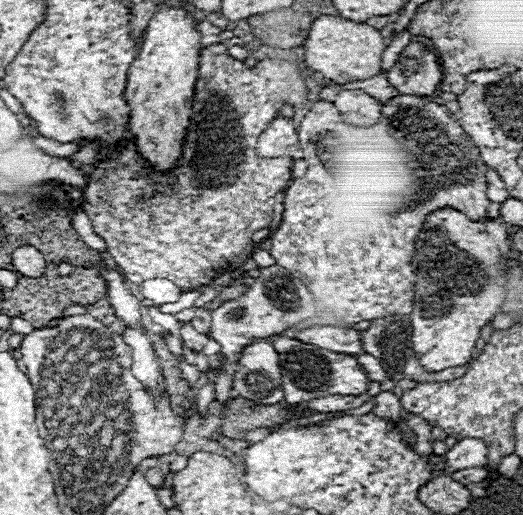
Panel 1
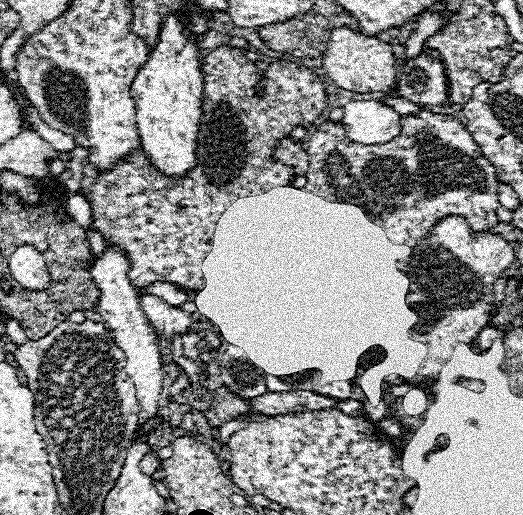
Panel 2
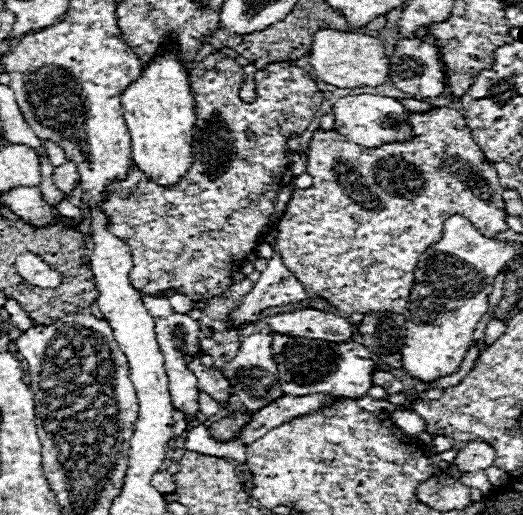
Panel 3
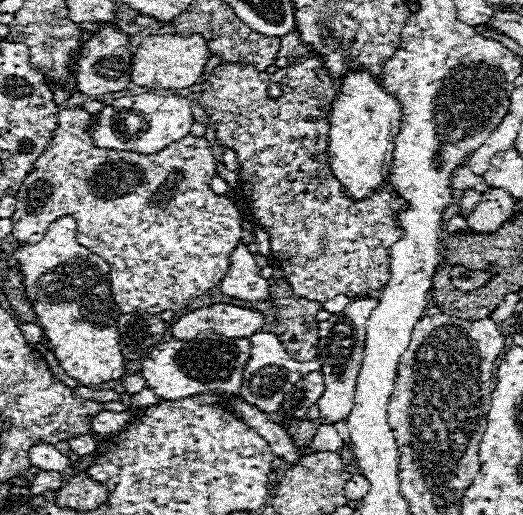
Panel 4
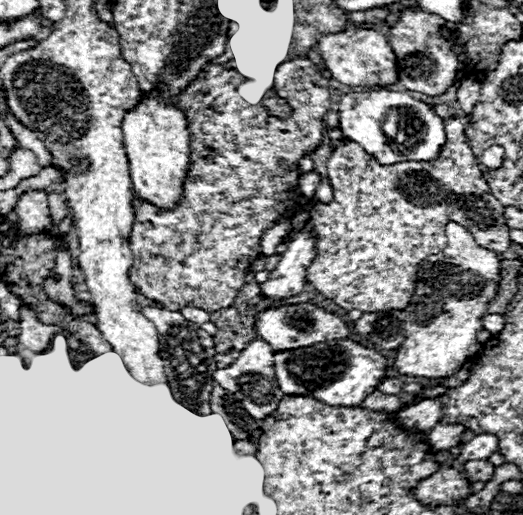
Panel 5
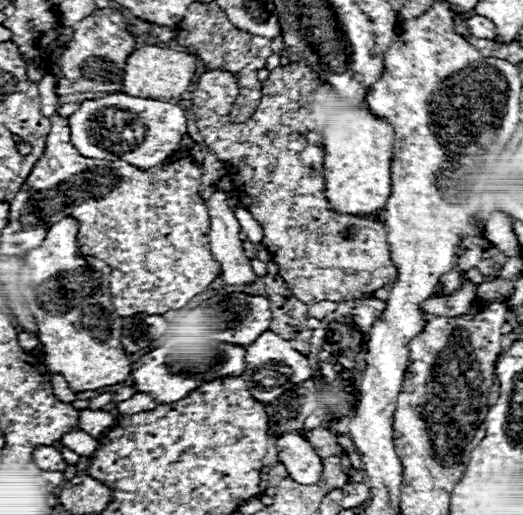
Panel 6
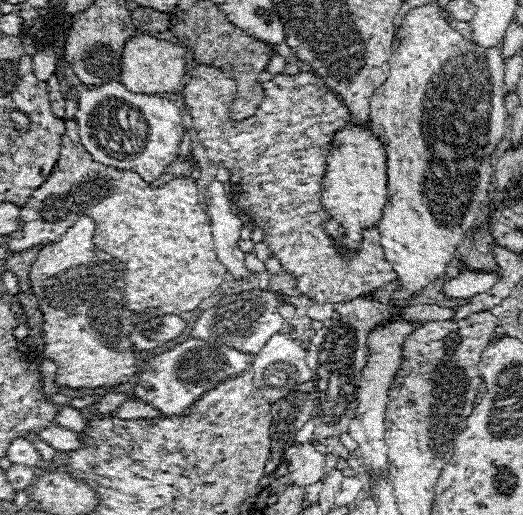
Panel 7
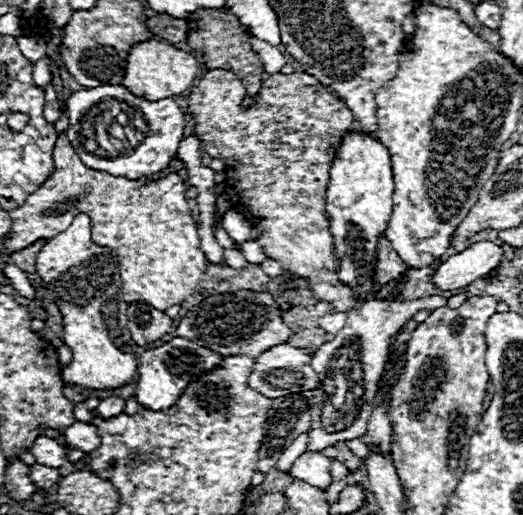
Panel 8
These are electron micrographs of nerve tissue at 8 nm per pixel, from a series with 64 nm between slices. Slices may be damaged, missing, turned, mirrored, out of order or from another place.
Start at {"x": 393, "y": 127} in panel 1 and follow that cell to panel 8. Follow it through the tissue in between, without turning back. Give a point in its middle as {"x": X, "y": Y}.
{"x": 150, "y": 229}

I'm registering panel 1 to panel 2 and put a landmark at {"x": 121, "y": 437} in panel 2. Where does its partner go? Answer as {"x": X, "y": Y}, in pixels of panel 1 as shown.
{"x": 125, "y": 447}

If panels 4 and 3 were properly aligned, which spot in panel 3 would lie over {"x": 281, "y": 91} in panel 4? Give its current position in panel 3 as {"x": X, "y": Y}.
{"x": 241, "y": 91}

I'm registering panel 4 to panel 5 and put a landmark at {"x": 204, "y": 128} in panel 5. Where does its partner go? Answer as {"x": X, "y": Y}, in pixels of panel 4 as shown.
{"x": 315, "y": 127}

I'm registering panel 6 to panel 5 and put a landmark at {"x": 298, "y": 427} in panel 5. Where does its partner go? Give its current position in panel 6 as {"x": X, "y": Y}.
{"x": 222, "y": 414}

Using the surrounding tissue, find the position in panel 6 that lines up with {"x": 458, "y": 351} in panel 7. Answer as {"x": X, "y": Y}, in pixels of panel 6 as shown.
{"x": 467, "y": 349}

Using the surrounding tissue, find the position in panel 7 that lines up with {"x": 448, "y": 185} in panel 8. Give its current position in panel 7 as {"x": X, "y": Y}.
{"x": 446, "y": 200}

